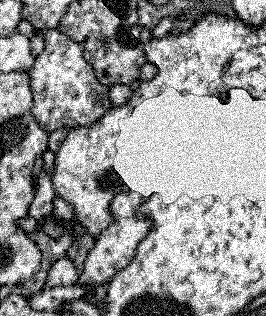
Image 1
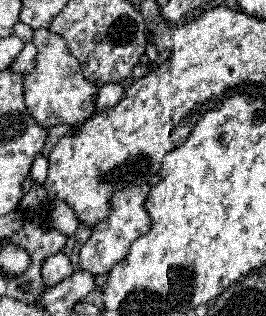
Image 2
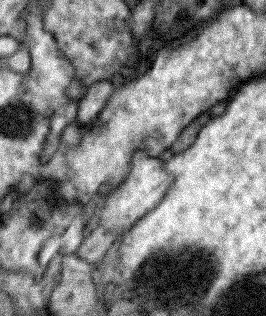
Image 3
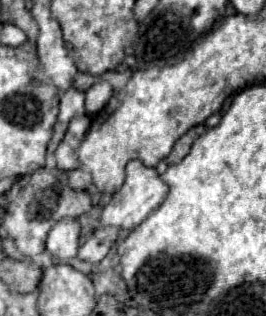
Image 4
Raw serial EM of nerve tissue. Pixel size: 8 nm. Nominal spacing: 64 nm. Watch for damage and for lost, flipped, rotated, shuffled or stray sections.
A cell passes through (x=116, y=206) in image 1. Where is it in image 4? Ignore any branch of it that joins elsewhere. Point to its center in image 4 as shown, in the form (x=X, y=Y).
(x=145, y=190)

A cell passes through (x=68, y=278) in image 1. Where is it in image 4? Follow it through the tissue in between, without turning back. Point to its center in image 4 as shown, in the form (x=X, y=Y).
(x=63, y=243)

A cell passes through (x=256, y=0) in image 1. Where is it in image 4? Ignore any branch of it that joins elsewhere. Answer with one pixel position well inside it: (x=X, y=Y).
(x=250, y=3)

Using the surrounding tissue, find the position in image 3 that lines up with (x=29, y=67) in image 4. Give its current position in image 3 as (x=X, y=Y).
(x=23, y=78)

